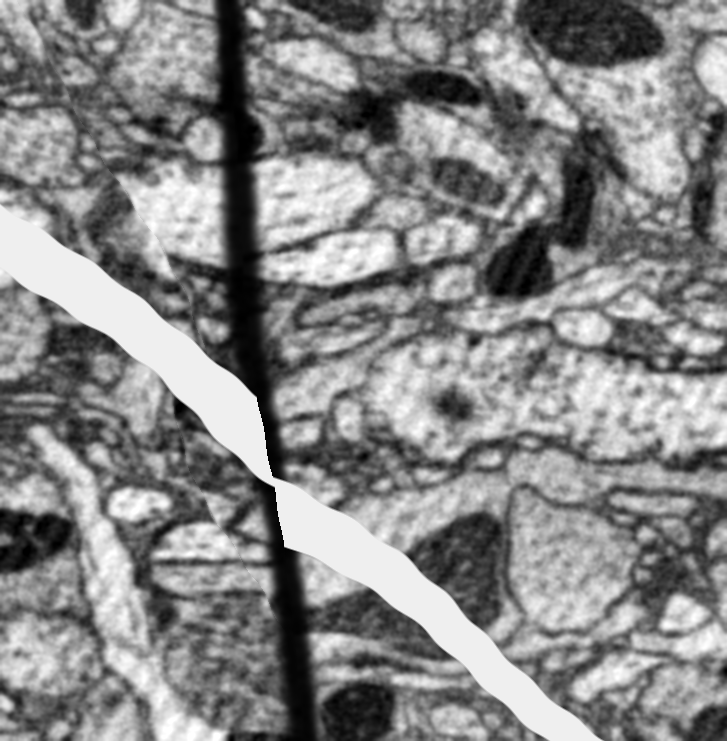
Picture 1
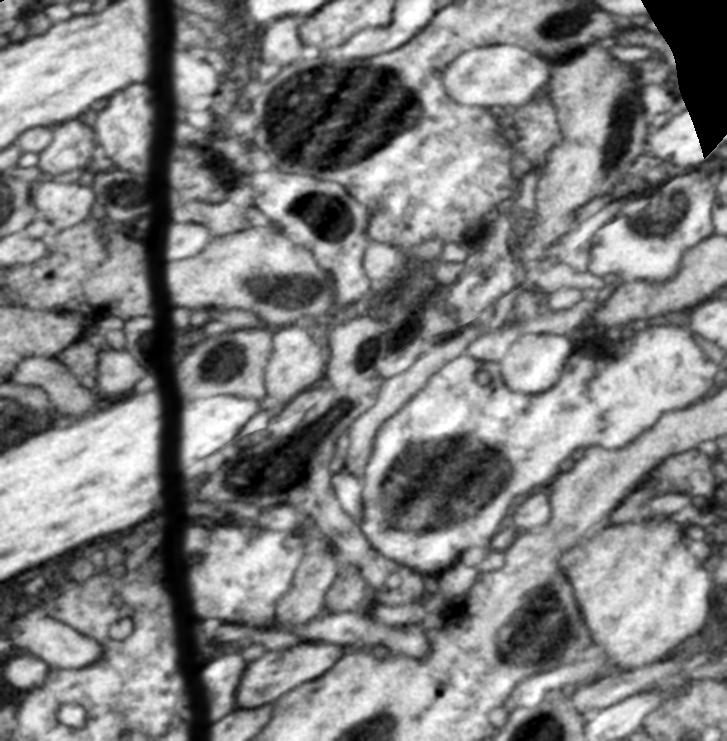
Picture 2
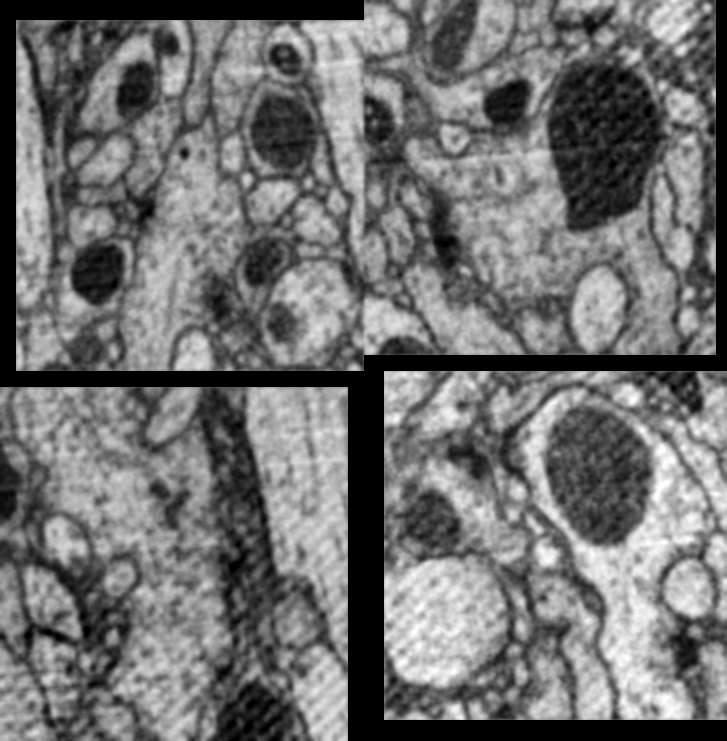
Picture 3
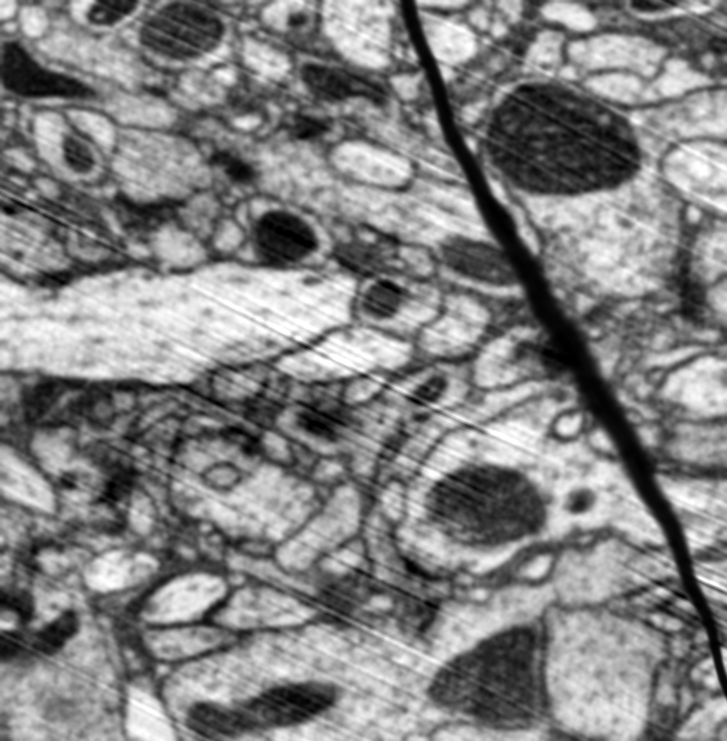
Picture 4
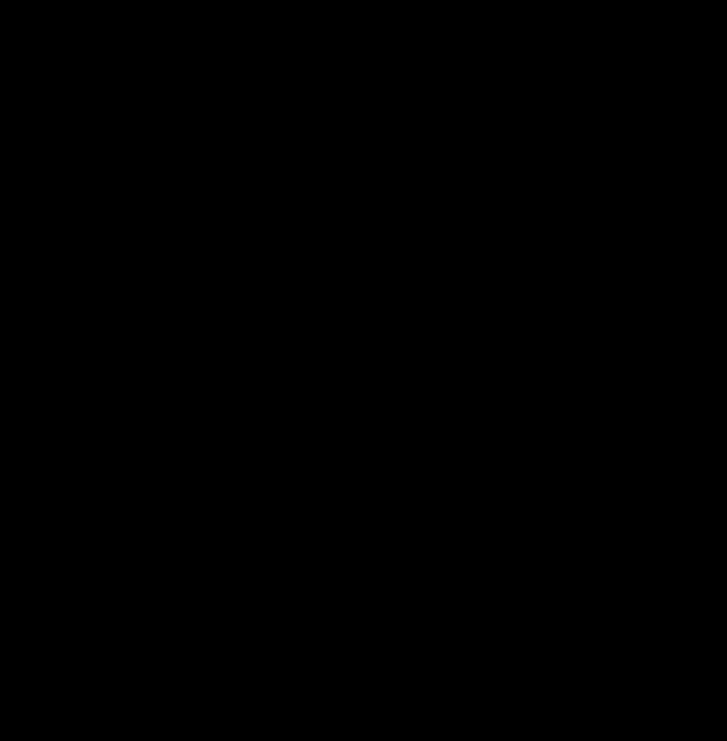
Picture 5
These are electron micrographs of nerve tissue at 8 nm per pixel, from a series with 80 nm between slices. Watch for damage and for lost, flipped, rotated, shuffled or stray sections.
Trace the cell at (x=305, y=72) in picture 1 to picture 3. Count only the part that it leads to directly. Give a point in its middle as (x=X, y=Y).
(x=194, y=364)

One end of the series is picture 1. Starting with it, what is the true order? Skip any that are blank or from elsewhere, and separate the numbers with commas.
1, 4, 2, 3

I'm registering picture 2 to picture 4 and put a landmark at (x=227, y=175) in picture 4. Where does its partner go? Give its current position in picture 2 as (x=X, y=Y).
(x=88, y=315)

